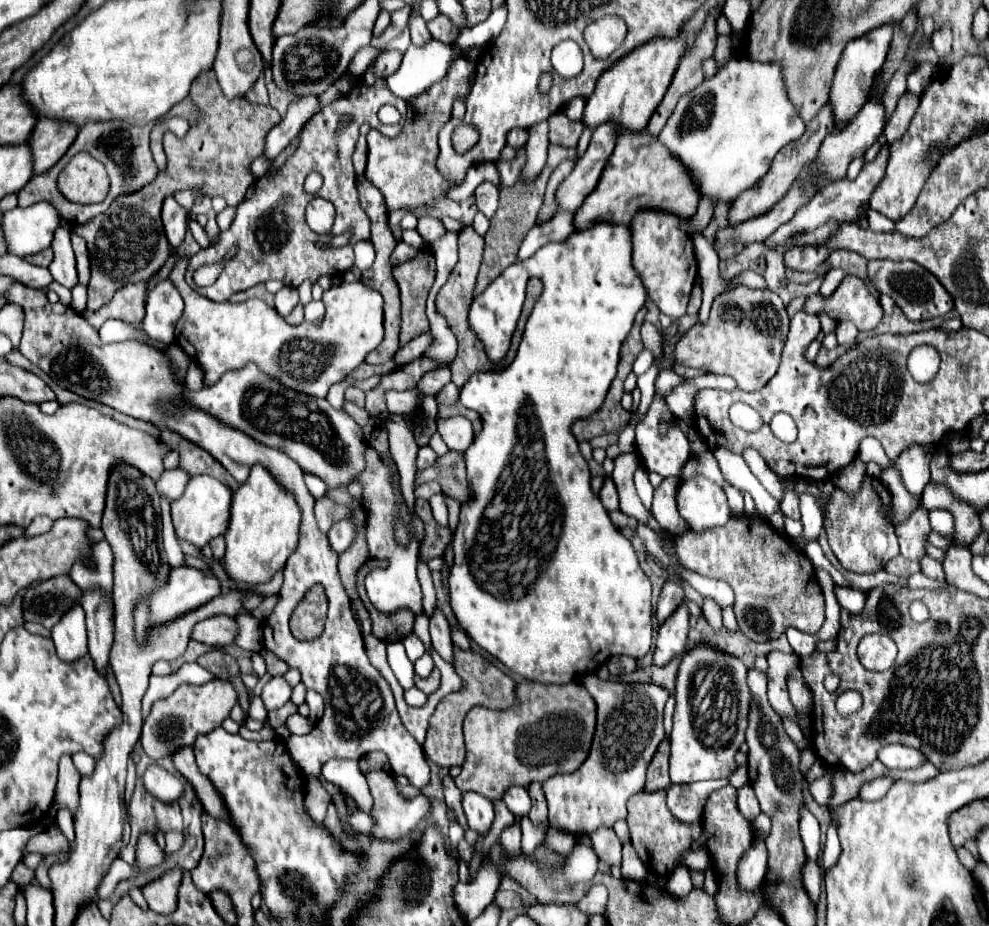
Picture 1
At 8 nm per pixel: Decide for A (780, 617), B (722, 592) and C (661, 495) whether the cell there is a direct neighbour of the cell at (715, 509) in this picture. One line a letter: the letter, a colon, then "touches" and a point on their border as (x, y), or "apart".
A: touches (709, 527)
B: apart
C: touches (677, 509)

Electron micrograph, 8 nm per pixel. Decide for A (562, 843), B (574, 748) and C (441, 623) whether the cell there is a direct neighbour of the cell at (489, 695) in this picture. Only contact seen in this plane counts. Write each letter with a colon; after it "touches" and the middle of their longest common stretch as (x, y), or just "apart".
A: apart
B: touches (486, 707)
C: touches (453, 654)

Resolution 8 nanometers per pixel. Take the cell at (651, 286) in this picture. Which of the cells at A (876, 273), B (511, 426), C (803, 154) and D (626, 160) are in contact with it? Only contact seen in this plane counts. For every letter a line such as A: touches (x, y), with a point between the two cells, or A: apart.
A: apart
B: touches (632, 264)
C: apart
D: touches (657, 210)

